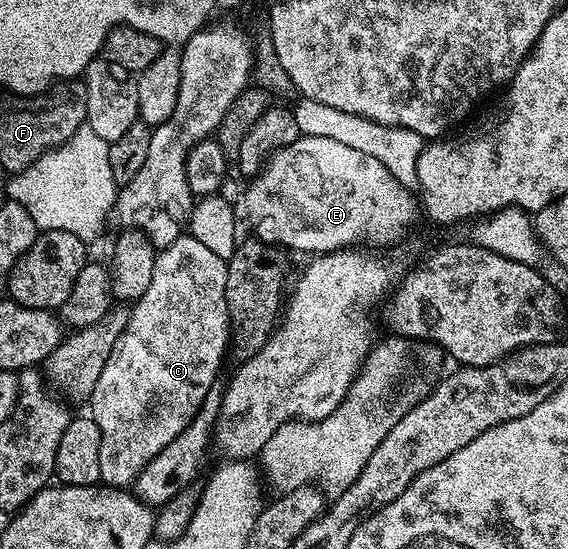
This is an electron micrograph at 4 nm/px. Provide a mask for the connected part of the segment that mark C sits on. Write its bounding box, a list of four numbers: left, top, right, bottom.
[90,236,230,487]

